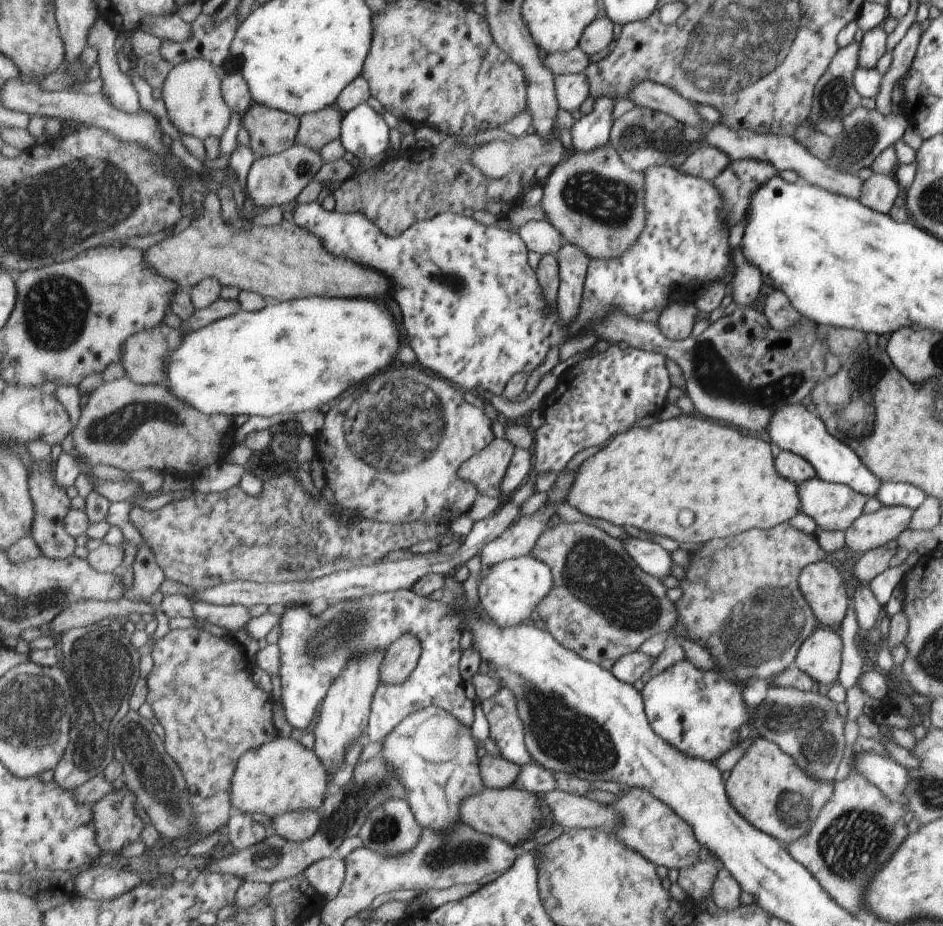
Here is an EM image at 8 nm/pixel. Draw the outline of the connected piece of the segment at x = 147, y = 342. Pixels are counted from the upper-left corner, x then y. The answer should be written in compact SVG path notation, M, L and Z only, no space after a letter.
M165 324L131 336L123 347L126 376L140 385L167 384L166 361L182 345L183 339L179 330Z

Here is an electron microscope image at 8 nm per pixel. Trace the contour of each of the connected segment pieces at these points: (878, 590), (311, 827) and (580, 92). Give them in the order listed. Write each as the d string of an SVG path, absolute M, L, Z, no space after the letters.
M917 550L908 553L907 558L900 565L895 567L887 567L881 574L878 574L871 582L868 582L868 587L871 589L873 596L879 603L880 607L884 607L893 588L902 580L904 573L908 571L919 558Z
M295 811L275 815L271 831L288 841L303 842L318 832L322 823L321 811Z
M581 73L552 75L558 108L576 114L580 104L589 96L589 80Z

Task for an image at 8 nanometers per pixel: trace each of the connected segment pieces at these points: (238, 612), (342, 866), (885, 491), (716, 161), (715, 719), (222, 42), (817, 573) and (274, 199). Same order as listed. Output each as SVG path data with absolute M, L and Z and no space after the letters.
M194 603L194 616L227 629L232 635L247 626L252 619L250 607L243 605L214 605Z
M337 853L312 864L304 873L311 885L325 900L333 900L346 879L346 862Z
M882 482L874 494L874 498L882 506L904 506L912 509L916 509L925 497L927 496L921 489L909 483L900 482Z
M704 144L693 152L678 168L688 175L713 182L730 164L730 161L730 157L721 149Z
M685 658L668 667L661 667L659 674L652 673L651 678L642 688L641 695L645 704L645 713L656 735L673 745L679 752L714 764L720 752L736 746L737 730L741 724L751 722L753 712L746 712L741 702L739 685L723 680L715 670L696 669Z
M235 12L219 24L213 26L211 22L211 16L207 14L200 14L192 26L192 37L185 42L176 43L175 41L165 41L160 53L169 61L173 66L180 65L183 61L189 59L202 59L210 60L220 71L223 60L231 54L230 48L235 40L238 28L240 27L237 22L237 16L234 16Z
M819 561L808 564L798 581L821 627L839 626L847 610L847 596L839 572L829 562Z
M297 142L286 151L256 159L247 177L248 198L253 206L263 206L265 209L293 202L315 181L324 163L321 151Z

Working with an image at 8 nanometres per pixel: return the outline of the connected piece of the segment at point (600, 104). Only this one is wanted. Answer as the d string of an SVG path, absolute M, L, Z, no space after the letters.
M597 95L587 114L577 115L570 128L571 148L574 152L590 151L608 142L611 111L618 99L611 95Z

